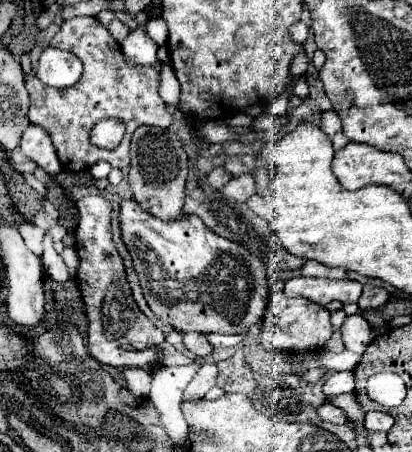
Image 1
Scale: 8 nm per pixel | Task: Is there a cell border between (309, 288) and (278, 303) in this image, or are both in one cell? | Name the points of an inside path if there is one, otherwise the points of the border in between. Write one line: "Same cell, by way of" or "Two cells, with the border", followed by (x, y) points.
Two cells, with the border (285, 280), (283, 292), (288, 297), (304, 296), (310, 299), (310, 301), (313, 301), (314, 303), (317, 303), (318, 305), (321, 305), (324, 308)

